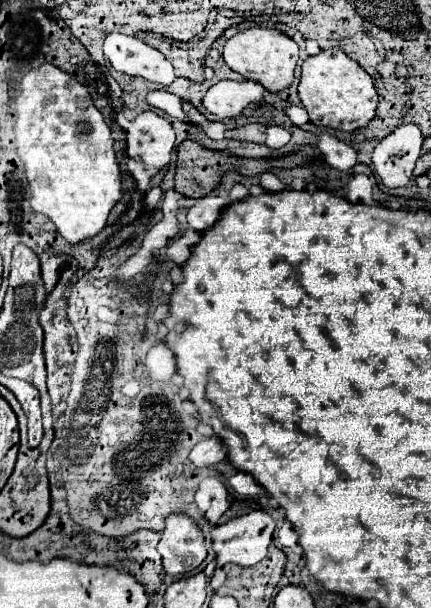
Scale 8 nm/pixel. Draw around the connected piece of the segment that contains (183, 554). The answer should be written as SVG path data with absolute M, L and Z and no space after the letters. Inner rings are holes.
M181 511L171 513L165 519L157 551L161 553L163 567L169 575L185 575L197 569L207 557L203 531Z

